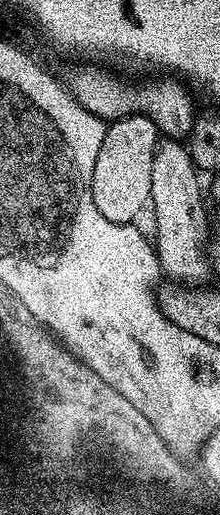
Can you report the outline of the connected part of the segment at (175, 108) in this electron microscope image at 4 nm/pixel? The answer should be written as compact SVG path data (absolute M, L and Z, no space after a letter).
M85 64L82 70L73 74L73 79L67 82L73 98L87 112L106 120L124 118L125 115L148 115L157 125L157 129L168 139L180 139L188 135L191 129L189 118L189 94L184 81L173 76L157 76L154 82L121 83L109 70L104 70L101 64Z

